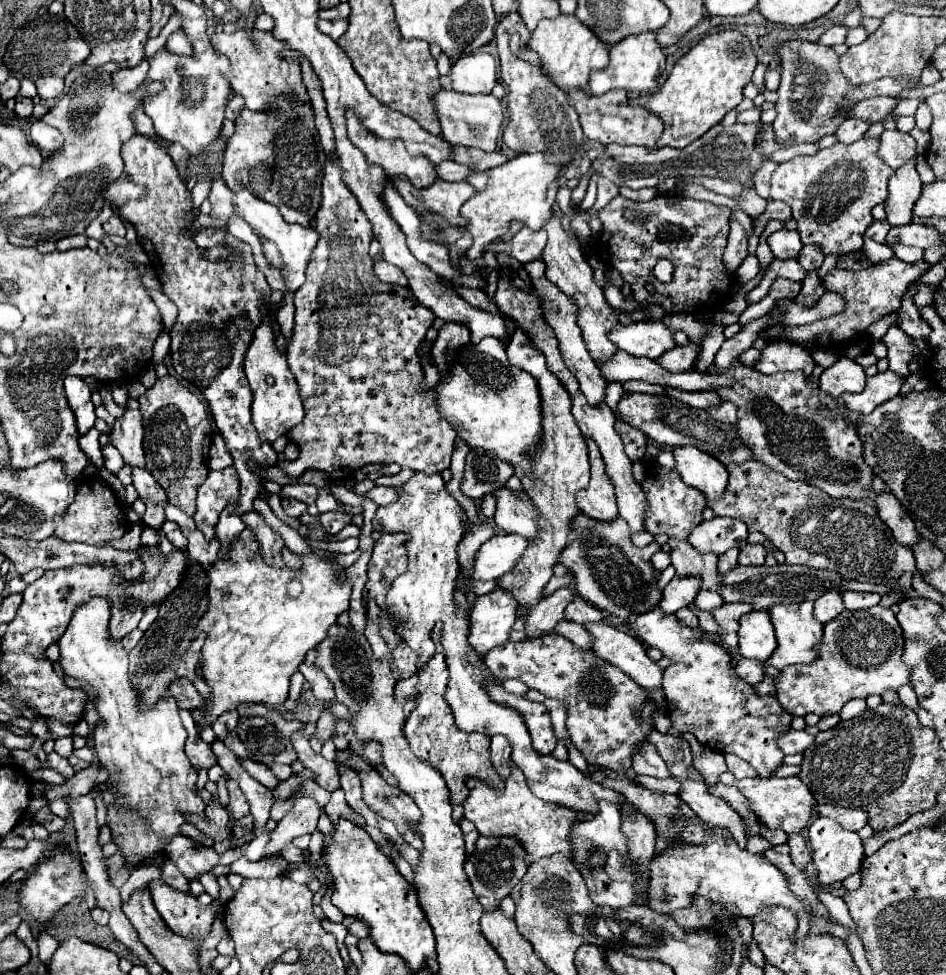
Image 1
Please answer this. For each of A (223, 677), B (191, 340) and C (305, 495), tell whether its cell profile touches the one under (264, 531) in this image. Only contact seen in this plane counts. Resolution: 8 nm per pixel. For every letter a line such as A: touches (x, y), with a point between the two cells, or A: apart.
A: touches (259, 549)
B: touches (241, 517)
C: apart

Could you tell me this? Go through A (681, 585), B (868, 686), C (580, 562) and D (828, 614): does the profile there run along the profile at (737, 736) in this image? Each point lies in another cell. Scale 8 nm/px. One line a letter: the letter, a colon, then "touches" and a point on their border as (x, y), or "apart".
A: touches (665, 614)
B: touches (783, 707)
C: touches (641, 613)
D: apart

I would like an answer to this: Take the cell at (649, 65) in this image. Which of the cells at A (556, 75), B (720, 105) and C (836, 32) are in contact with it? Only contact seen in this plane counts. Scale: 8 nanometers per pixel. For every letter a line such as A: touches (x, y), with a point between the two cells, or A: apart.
A: touches (598, 70)
B: touches (641, 94)
C: apart

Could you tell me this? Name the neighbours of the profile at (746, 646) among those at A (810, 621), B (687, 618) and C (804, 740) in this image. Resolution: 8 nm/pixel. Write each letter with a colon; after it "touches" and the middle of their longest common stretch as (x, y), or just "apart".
A: touches (774, 635)
B: apart
C: apart

